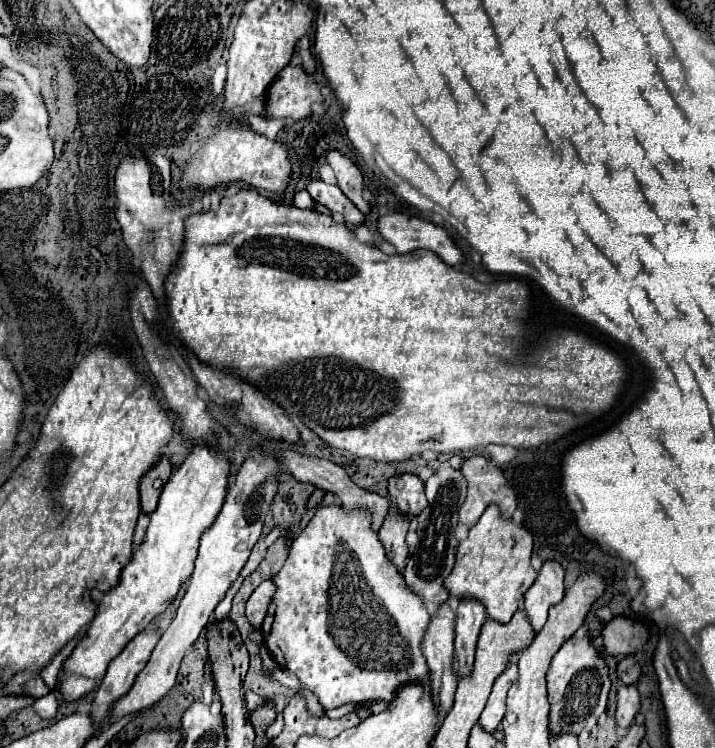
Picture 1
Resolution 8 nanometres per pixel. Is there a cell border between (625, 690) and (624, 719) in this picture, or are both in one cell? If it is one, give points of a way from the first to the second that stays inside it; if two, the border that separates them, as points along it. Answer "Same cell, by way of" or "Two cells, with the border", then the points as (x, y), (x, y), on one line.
Same cell, by way of (623, 705)

